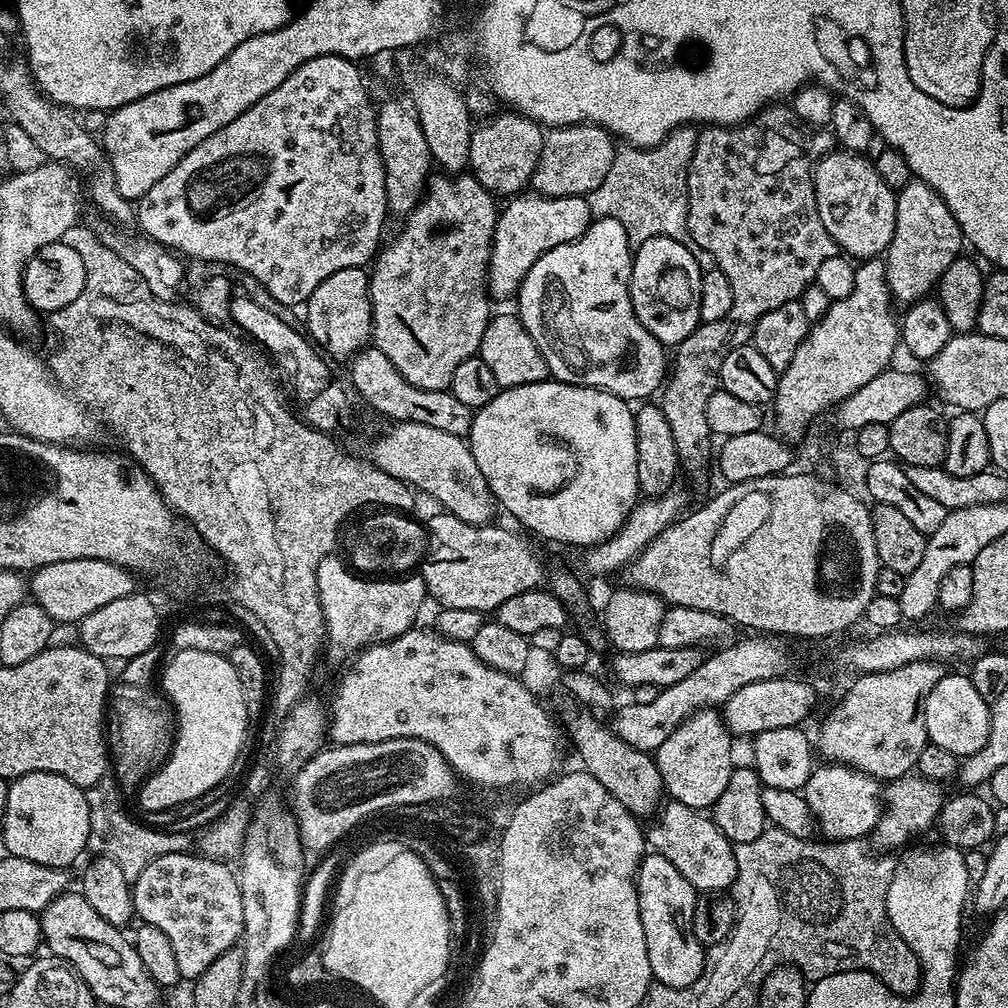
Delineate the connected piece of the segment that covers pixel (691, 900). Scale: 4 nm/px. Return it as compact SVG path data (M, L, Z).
M649 851L640 859L640 869L636 872L636 893L638 893L638 910L642 918L642 934L646 934L646 954L650 958L650 970L655 983L665 984L671 988L685 988L690 986L704 975L704 957L706 955L705 945L700 944L694 934L694 910L698 893L678 869L662 858L662 854Z

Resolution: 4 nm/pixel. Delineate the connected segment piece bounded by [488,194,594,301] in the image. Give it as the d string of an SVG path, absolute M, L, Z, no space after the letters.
M517 194L505 204L508 205L499 209L496 218L496 235L488 263L488 291L497 301L515 297L526 274L530 274L530 266L534 266L546 250L578 239L594 219L587 199L582 196Z

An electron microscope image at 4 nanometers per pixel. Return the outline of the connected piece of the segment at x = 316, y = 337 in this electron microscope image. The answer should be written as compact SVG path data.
M364 268L338 270L338 274L330 274L330 278L326 278L326 282L322 282L322 286L314 290L314 294L310 294L306 302L306 309L308 308L306 332L329 357L337 356L338 359L348 362L357 352L369 347L372 339L372 299L368 289L369 279L369 273Z

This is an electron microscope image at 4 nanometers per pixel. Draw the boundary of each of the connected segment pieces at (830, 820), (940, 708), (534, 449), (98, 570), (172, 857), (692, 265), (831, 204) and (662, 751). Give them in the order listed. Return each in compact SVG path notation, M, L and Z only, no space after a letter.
M824 762L813 767L802 790L804 801L810 806L815 827L825 832L829 841L860 840L875 828L882 815L882 784L844 764Z
M945 674L934 686L934 690L930 690L924 703L924 721L930 743L942 746L942 750L950 750L950 754L957 758L973 756L982 750L982 746L986 746L991 717L989 701L984 700L978 690L974 690L974 682L968 674Z
M546 379L526 386L514 386L503 389L486 406L475 409L472 418L472 429L468 431L468 449L474 454L474 462L478 462L478 470L482 470L482 478L490 486L497 505L504 508L520 524L529 528L529 533L537 532L544 540L557 540L560 544L584 544L591 546L609 540L626 522L641 495L638 486L638 446L636 445L636 417L633 409L625 401L609 392L600 392L596 388L583 388L577 384L564 384L561 380Z
M94 558L50 562L31 573L30 596L42 606L42 610L46 610L46 614L50 614L52 621L60 623L61 620L64 624L75 625L94 614L94 610L102 610L106 602L114 602L114 598L126 598L131 592L137 591L136 580L137 577L127 568Z
M191 851L178 853L162 854L161 857L154 858L152 862L139 875L136 883L131 885L132 889L132 911L145 924L153 924L159 930L166 934L167 940L171 943L171 949L174 950L175 961L178 962L178 974L185 981L195 982L199 976L204 973L206 966L210 966L210 962L214 962L214 958L218 958L218 954L226 954L226 950L237 947L241 943L244 934L244 911L242 910L242 890L240 882L235 871L228 869L229 865L222 860L210 860L203 855L195 854L192 856Z
M655 236L637 245L633 253L631 302L635 316L665 346L680 344L699 324L697 302L703 272L695 253L686 247L683 241Z
M833 150L816 164L812 181L818 206L818 218L822 218L822 226L826 226L826 234L834 238L837 249L843 255L845 252L846 255L853 256L853 261L856 262L883 257L894 238L896 192L890 186L886 186L886 182L882 182L875 163L867 155L859 152Z
M715 707L702 708L686 718L654 754L665 793L671 799L682 802L682 806L711 809L718 802L722 790L726 790L726 782L730 782L734 767L732 743L734 737L725 726L723 715Z

